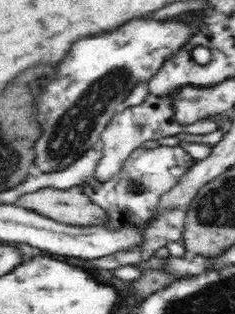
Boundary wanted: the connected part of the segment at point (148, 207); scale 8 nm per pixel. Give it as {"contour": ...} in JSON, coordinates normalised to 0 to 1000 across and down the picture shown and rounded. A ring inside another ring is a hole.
{"contour":[[[677,465],[651,478],[596,468],[528,516],[528,538],[489,564],[430,580],[391,557],[340,586],[336,602],[396,653],[451,678],[460,726],[591,723],[609,732],[668,682],[685,624],[723,608],[817,532],[817,503],[770,465]]]}

